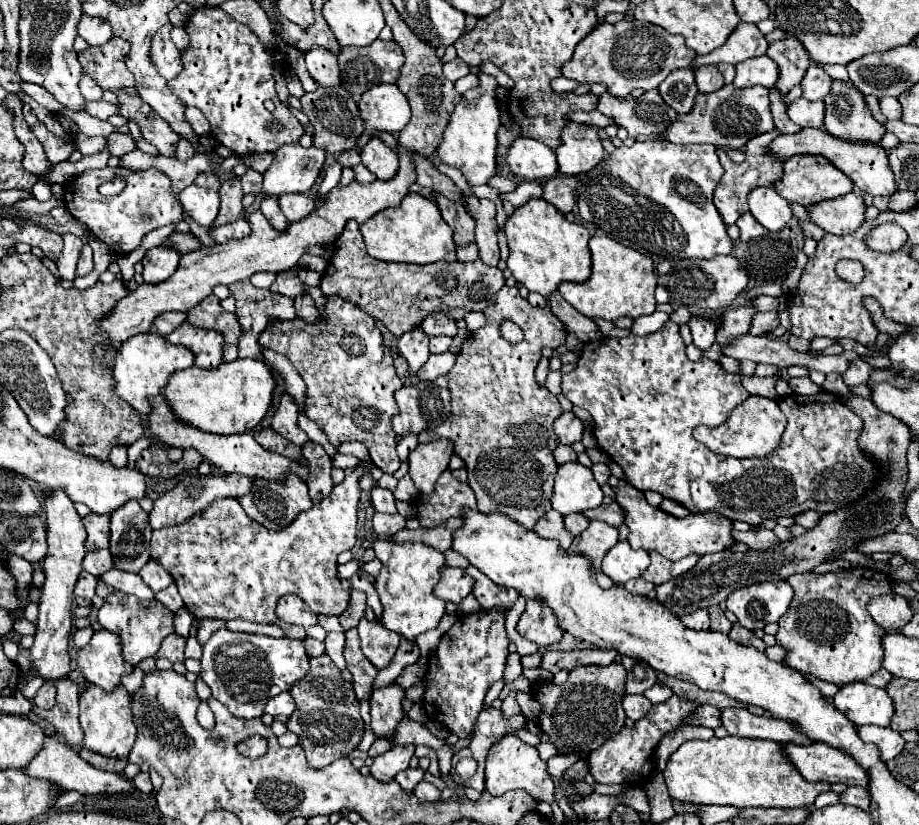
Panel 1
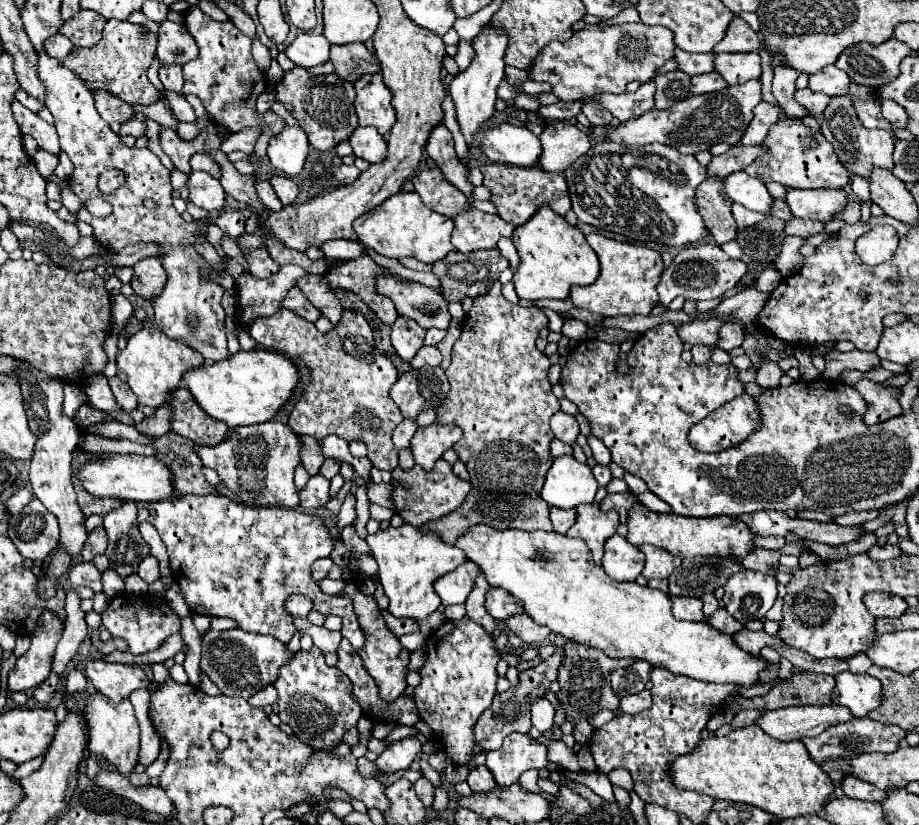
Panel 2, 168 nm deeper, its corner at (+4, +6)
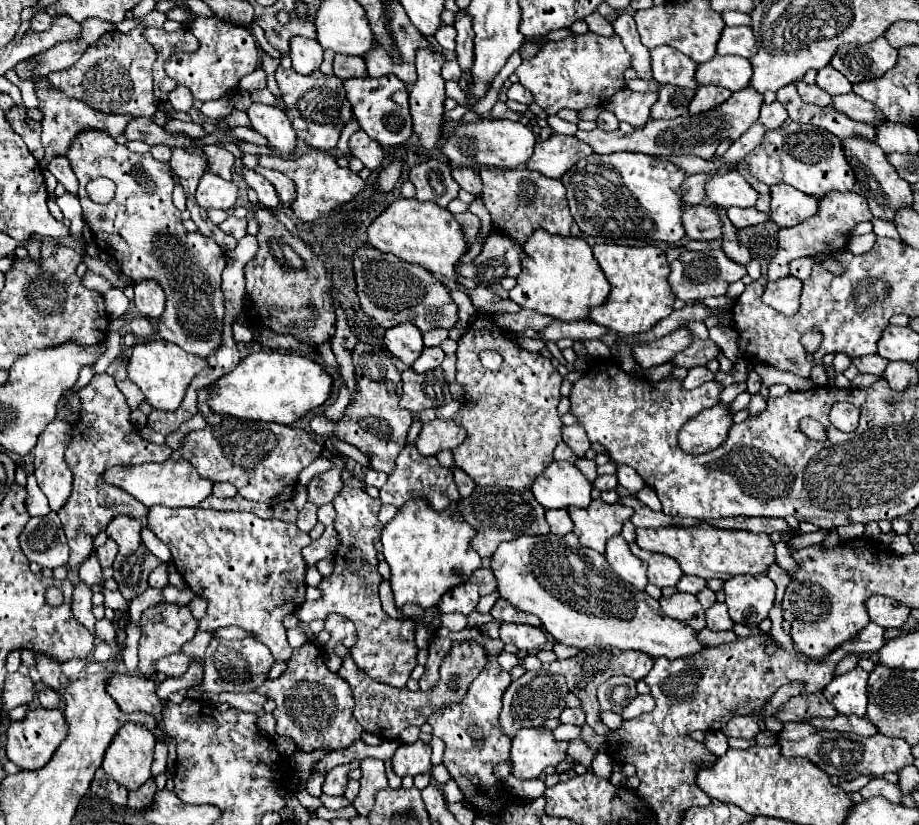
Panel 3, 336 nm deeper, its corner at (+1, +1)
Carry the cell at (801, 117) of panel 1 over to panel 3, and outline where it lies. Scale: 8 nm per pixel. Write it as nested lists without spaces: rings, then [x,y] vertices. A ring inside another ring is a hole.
[[[798,80],[796,88],[798,88],[798,94],[804,102],[810,102],[816,106],[830,106],[832,104],[830,94],[826,90],[822,90],[818,84],[806,84],[804,80]]]

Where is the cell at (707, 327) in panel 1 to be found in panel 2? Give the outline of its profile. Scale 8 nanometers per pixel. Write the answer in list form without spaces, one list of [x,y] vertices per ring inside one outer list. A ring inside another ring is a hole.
[[[693,345],[691,347],[691,355],[693,355],[693,361],[695,363],[707,363],[711,359],[711,347],[707,345]]]

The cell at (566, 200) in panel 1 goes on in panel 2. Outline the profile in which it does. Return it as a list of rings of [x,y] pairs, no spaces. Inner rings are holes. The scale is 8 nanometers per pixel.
[[[489,163],[481,167],[485,181],[483,185],[491,189],[499,217],[511,225],[523,225],[541,205],[549,205],[557,215],[565,215],[571,209],[571,199],[567,191],[567,183],[561,173],[549,173],[541,167],[513,167],[513,165],[501,165],[501,163]]]

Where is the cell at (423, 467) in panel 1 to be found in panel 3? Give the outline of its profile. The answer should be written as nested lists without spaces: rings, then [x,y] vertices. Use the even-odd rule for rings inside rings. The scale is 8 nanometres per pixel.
[[[434,418],[422,426],[422,432],[416,438],[416,448],[426,456],[434,456],[440,450],[454,450],[464,442],[464,438],[466,430],[454,420]]]

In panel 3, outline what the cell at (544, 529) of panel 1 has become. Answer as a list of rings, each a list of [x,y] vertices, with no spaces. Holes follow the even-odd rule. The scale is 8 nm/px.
[[[476,486],[472,494],[464,500],[458,502],[460,514],[464,514],[466,522],[470,522],[476,528],[476,536],[472,538],[472,548],[482,556],[484,562],[488,562],[498,548],[500,542],[514,540],[516,536],[528,534],[528,536],[538,536],[538,534],[548,534],[550,528],[546,526],[544,518],[544,508],[534,502],[534,496],[530,494],[528,488],[524,490],[502,490],[502,488],[484,488]]]

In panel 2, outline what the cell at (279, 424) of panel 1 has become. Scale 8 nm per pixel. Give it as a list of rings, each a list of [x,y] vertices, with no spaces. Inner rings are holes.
[[[299,435],[299,441],[301,441],[301,463],[303,463],[303,467],[307,467],[309,475],[319,473],[323,461],[325,461],[325,457],[321,453],[321,441],[315,437],[305,437],[305,435]]]

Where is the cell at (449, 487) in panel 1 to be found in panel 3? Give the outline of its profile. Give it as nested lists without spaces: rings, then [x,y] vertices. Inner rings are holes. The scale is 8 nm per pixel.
[[[404,446],[402,448],[402,452],[396,458],[394,472],[388,474],[386,484],[380,488],[380,500],[382,500],[382,504],[392,504],[392,506],[400,508],[410,498],[430,500],[430,506],[434,510],[442,510],[442,508],[450,506],[450,502],[460,500],[460,494],[458,494],[454,478],[452,478],[452,470],[440,466],[434,456],[422,456],[416,450],[416,446]]]

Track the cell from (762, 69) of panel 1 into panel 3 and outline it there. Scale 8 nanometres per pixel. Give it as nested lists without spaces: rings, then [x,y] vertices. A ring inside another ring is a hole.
[[[716,54],[710,62],[696,68],[694,80],[698,86],[714,84],[738,92],[750,84],[750,62],[746,58]]]

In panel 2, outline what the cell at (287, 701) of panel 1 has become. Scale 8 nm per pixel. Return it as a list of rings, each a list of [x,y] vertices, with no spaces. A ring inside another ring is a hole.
[[[267,687],[259,693],[255,693],[255,697],[249,699],[249,703],[253,707],[267,707],[267,705],[275,705],[277,703],[277,689],[275,687]]]

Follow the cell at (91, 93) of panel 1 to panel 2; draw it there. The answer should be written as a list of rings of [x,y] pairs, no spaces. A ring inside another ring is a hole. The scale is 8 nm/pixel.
[[[103,89],[93,91],[93,99],[95,99],[95,107],[97,107],[99,115],[107,123],[113,123],[113,121],[123,123],[123,121],[127,121],[133,115],[131,107],[125,105],[125,101],[119,101],[119,97],[115,97],[109,91],[103,91]]]

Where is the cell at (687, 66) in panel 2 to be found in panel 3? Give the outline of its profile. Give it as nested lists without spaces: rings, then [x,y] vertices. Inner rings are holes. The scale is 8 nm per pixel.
[[[656,46],[652,52],[652,74],[660,84],[674,84],[696,90],[694,70],[696,62],[690,62],[684,54],[670,46]]]

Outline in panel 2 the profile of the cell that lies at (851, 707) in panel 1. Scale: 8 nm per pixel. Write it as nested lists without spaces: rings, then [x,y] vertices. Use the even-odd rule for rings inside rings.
[[[839,673],[835,675],[833,703],[845,705],[851,709],[853,717],[867,717],[873,709],[881,705],[883,693],[881,685],[871,675],[855,675],[855,673]]]

